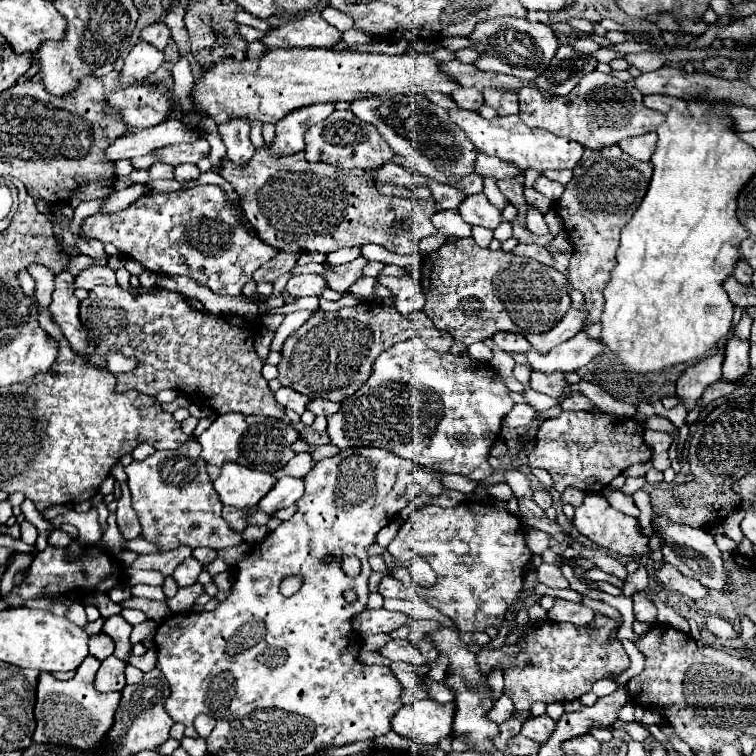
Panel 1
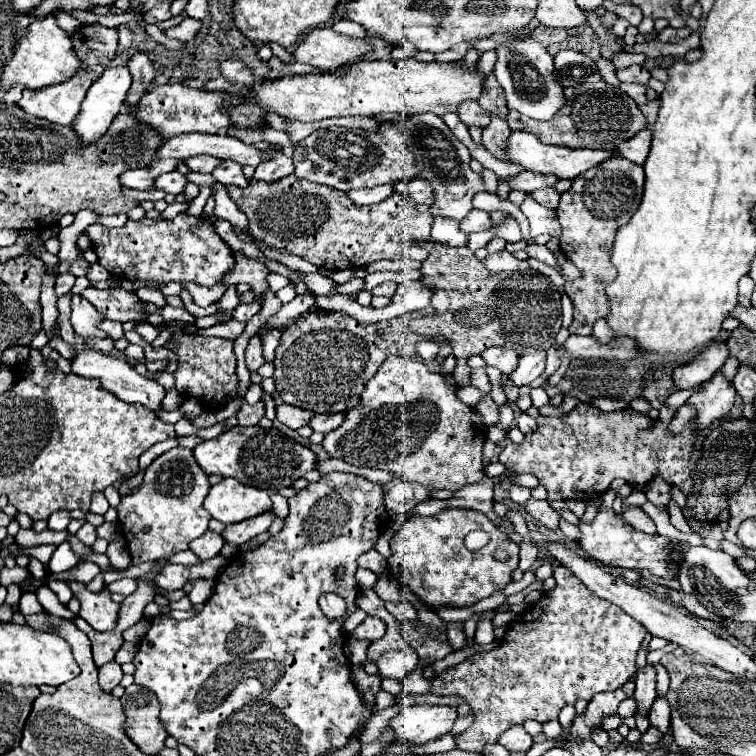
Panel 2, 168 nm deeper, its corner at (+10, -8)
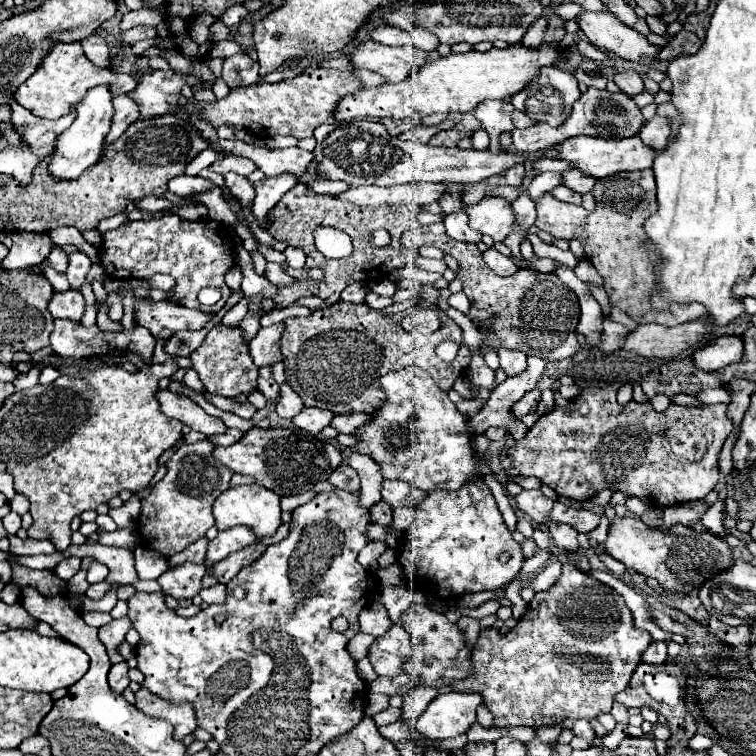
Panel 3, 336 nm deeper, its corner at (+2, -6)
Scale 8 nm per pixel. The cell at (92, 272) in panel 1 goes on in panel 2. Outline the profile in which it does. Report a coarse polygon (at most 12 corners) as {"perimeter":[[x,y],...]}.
{"perimeter":[[88,287],[82,297],[106,319],[146,323],[134,291]]}

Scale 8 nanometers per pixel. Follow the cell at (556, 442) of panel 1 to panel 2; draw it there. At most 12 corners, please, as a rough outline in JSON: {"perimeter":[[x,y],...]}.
{"perimeter":[[714,375],[670,433],[648,413],[578,403],[498,455],[548,501],[592,501],[614,479],[694,491],[696,437],[736,391]]}

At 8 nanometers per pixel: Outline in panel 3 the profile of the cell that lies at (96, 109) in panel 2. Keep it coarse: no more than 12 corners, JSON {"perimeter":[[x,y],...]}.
{"perimeter":[[98,85],[56,139],[50,175],[76,179],[100,157],[112,91]]}

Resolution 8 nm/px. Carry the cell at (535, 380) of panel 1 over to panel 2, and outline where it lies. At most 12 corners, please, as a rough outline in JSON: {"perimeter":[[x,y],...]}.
{"perimeter":[[522,387],[516,399],[520,411],[528,411],[532,407],[530,387]]}

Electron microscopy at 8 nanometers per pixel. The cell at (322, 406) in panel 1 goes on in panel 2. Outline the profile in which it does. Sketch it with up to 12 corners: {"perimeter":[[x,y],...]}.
{"perimeter":[[314,415],[310,427],[320,433],[338,429],[344,415]]}

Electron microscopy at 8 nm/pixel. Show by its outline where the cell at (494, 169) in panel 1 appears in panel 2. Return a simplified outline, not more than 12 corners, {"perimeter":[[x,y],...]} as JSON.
{"perimeter":[[524,171],[506,179],[510,189],[532,193],[554,187],[556,175]]}

